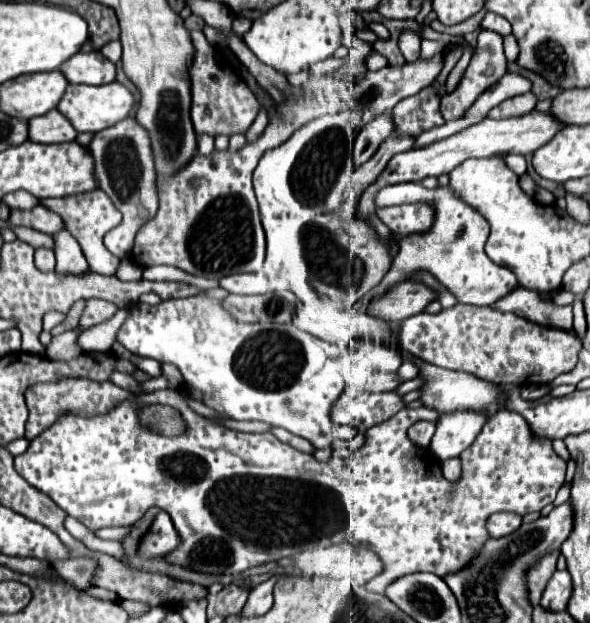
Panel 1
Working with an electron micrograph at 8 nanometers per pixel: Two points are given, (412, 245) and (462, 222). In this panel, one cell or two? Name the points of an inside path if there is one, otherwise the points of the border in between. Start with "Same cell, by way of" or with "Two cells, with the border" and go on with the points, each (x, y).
Same cell, by way of (439, 247)

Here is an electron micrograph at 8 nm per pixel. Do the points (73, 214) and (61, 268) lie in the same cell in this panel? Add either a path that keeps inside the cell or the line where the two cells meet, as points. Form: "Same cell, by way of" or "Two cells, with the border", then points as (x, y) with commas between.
Two cells, with the border (66, 229), (74, 236), (77, 243), (80, 244), (84, 258), (88, 261), (90, 271)

